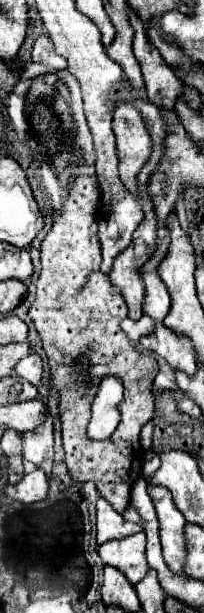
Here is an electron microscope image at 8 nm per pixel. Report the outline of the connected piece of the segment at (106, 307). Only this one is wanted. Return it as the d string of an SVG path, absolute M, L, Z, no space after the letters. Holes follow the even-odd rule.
M79 154L79 160L75 164L75 172L71 174L67 182L67 200L61 206L61 210L55 210L55 220L41 242L41 276L37 280L37 298L33 306L29 308L29 318L35 322L35 328L41 336L43 348L49 358L51 368L51 386L59 390L61 402L61 424L63 424L63 448L65 448L65 464L69 468L71 478L77 482L93 480L97 484L97 490L107 502L117 510L123 512L129 504L129 494L135 482L135 476L139 476L143 466L143 448L139 444L139 432L143 424L147 424L153 418L153 380L159 372L159 364L155 356L145 356L139 352L131 340L121 330L121 320L127 316L127 304L119 292L117 286L111 284L109 276L99 270L101 266L101 244L97 238L97 210L101 202L101 190L95 176L95 166L87 164L83 154ZM105 374L115 374L123 378L125 396L121 402L121 422L117 430L107 440L89 440L87 438L87 424L91 418L91 402L97 394L99 378Z

